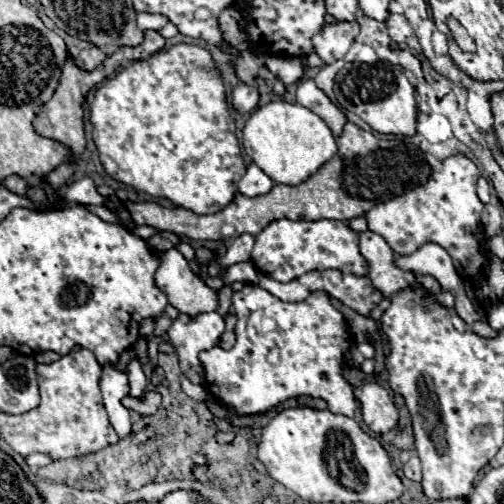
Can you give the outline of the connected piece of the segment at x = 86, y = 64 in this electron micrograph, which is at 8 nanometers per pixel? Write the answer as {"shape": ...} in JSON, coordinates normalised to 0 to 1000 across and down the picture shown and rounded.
{"shape":[[[181,89],[177,97],[165,97],[149,121],[153,121],[157,133],[165,133],[165,137],[185,137],[185,133],[192,133],[208,113],[212,113],[212,101],[208,101],[204,93]]]}

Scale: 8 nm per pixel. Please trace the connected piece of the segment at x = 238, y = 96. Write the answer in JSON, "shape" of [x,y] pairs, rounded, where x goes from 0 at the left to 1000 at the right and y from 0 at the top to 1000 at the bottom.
{"shape":[[[474,161],[474,169],[462,177],[462,212],[474,224],[498,224],[514,204],[514,177],[506,169],[490,169]]]}

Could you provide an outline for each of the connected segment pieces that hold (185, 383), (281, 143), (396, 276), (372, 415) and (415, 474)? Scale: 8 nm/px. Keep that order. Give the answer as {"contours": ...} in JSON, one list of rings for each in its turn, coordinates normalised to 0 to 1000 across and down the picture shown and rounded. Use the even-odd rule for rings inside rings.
{"contours":[[[[359,744],[359,768],[363,768],[363,776],[367,776],[379,792],[387,792],[387,796],[407,796],[407,792],[411,792],[407,768],[383,764],[383,760],[379,760],[371,748],[363,748],[363,744]]],[[[562,196],[510,212],[498,224],[498,232],[490,236],[482,252],[482,292],[486,292],[486,304],[502,315],[502,323],[510,323],[546,363],[565,363],[565,367],[589,367],[605,359],[613,347],[621,347],[641,323],[649,323],[669,304],[669,284],[649,244],[633,228],[613,220],[609,212],[593,204],[569,204]]],[[[724,458],[712,466],[716,506],[732,518],[732,554],[760,581],[760,589],[776,589],[780,581],[800,577],[815,562],[823,562],[823,546],[796,538],[780,526],[780,494],[764,482],[764,474],[740,458]]],[[[748,760],[720,764],[712,796],[716,796],[720,835],[728,839],[728,847],[740,859],[760,863],[788,847],[792,819],[788,819],[788,808],[764,768],[756,768]]],[[[819,903],[804,923],[800,923],[800,942],[815,954],[835,954],[835,919],[831,907]]]]}

